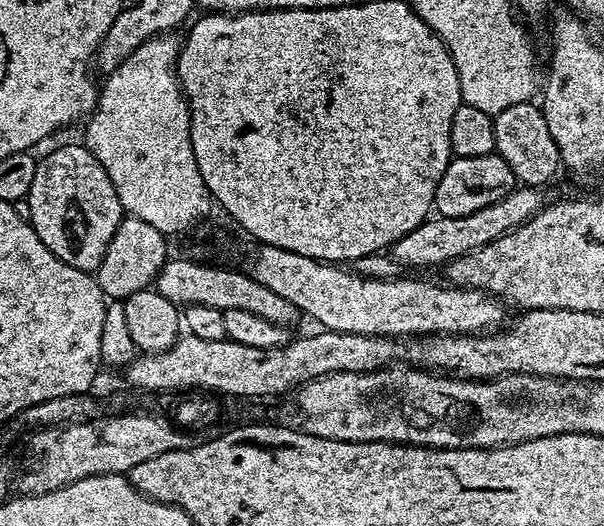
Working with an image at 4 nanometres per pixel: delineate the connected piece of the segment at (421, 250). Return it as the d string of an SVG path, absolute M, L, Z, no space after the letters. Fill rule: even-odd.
M521 184L503 200L487 208L479 208L479 212L454 218L430 217L421 222L419 228L407 232L407 236L403 236L394 244L391 248L391 257L401 268L441 265L444 267L475 248L483 248L483 244L491 244L491 240L499 240L499 236L519 228L527 219L535 217L543 205L541 193L540 189Z

